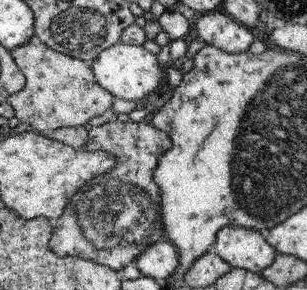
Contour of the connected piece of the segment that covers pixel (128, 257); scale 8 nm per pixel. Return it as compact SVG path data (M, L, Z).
M148 118L139 122L119 120L91 128L88 131L87 141L81 149L88 152L108 151L116 155L117 165L106 174L93 178L72 197L63 215L54 223L49 242L50 248L59 257L79 256L109 266L121 273L123 268L131 261L135 261L146 247L164 238L164 229L160 218L160 191L153 181L153 174L159 163L160 155L164 154L171 146L172 141L169 134L157 129Z

